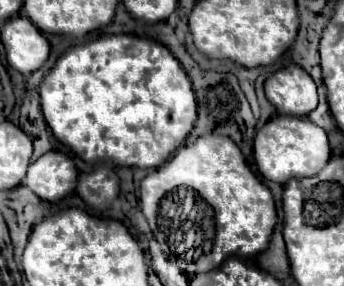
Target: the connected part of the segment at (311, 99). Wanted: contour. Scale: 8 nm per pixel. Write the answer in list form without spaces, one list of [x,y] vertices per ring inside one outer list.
[[[287,65],[265,81],[269,103],[285,115],[309,115],[317,107],[317,87],[299,65]]]

